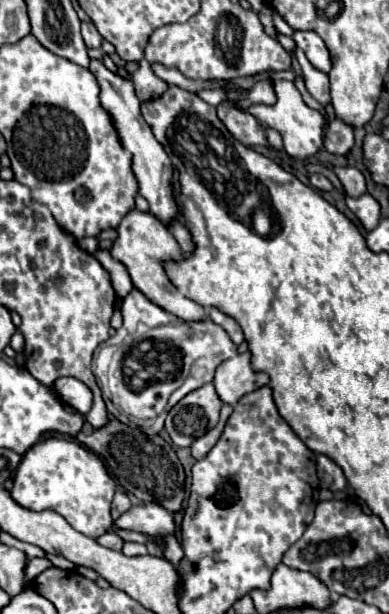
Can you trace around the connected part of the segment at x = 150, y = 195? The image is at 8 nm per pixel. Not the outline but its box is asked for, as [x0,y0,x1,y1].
[90,60,178,226]

